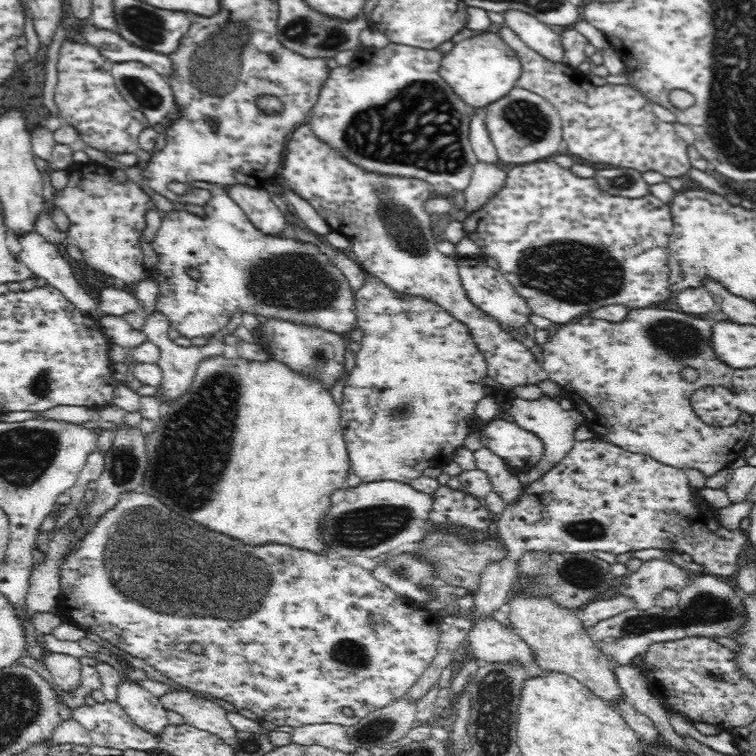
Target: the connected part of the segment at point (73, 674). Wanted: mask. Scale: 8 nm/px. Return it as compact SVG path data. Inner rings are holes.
M62 653L42 655L41 661L50 670L52 682L65 692L72 692L80 686L82 662L76 656Z

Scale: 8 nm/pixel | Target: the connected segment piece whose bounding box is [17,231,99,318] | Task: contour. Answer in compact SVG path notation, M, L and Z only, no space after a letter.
M35 231L24 232L23 235L18 235L17 237L19 240L18 244L20 244L19 260L24 262L26 267L29 268L34 275L38 276L38 278L46 279L48 284L62 291L62 294L66 296L78 310L96 318L99 304L94 298L90 297L90 294L78 283L78 280L72 274L72 268L70 268L70 264L68 264L67 257L63 250Z

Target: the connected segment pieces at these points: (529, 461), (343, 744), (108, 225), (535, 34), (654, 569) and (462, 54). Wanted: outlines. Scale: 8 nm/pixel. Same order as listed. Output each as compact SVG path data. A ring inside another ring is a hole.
M492 419L483 433L483 446L504 459L507 466L521 471L520 465L534 466L542 460L546 445L540 436L514 421Z
M310 724L296 727L292 733L294 743L320 744L341 751L354 751L356 746L350 742L347 728L338 724Z
M92 163L92 166L82 166L80 170L70 174L70 186L60 192L54 200L56 204L68 214L72 226L70 226L70 240L80 248L83 260L86 264L104 274L107 274L116 280L117 284L128 285L143 280L146 268L143 260L139 240L142 230L146 228L146 212L152 206L152 200L136 186L136 184L120 184L110 176L110 170L106 166L98 166L98 163Z
M506 9L501 12L504 24L508 25L526 44L552 61L563 58L561 35L552 31L545 20L529 15L520 9Z
M644 561L639 570L622 577L614 589L618 595L634 597L636 608L646 610L655 605L655 598L665 588L680 592L687 585L688 572L670 561Z
M483 31L468 39L455 44L452 50L441 61L442 76L444 80L456 90L456 94L470 106L480 106L496 102L512 88L516 88L517 80L520 80L520 59L514 54L512 47L508 47L506 41L498 33Z

